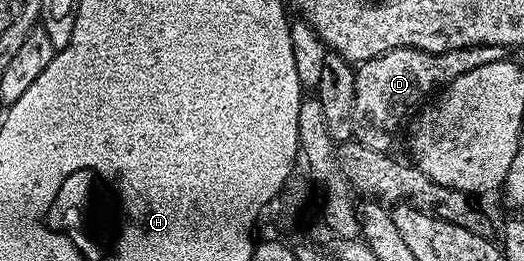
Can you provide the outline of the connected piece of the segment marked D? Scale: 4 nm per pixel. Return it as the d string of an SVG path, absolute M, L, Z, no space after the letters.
M502 45L461 47L457 51L444 53L401 47L385 51L368 61L358 62L351 128L354 140L369 147L369 151L387 153L395 141L395 132L402 127L403 120L410 115L411 109L418 110L432 94L442 90L448 81L465 75L465 71L473 71L473 67L481 67L485 63L497 63L504 60L504 57L505 49Z

